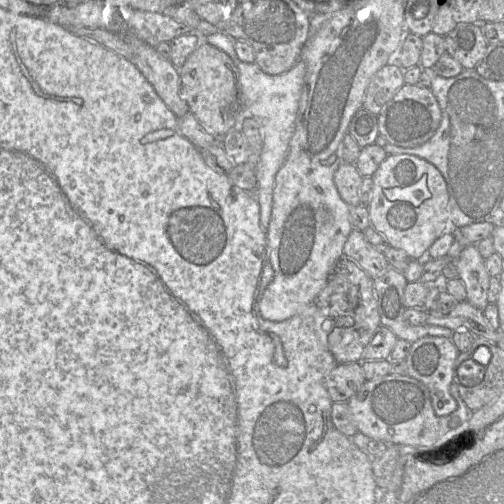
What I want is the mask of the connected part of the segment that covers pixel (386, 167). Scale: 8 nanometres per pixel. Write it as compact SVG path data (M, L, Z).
M411 154L388 155L371 178L372 195L367 205L371 226L384 236L391 247L404 251L412 260L416 260L428 254L428 249L442 234L455 230L448 219L446 181L432 163Z

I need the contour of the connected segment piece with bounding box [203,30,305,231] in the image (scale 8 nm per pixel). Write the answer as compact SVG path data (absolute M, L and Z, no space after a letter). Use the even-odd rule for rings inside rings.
M213 30L205 35L203 40L224 51L234 62L240 73L243 113L252 115L259 124L263 148L257 166L256 195L260 205L261 226L266 231L272 213L276 176L287 158L290 140L295 131L299 101L304 84L305 64L299 59L289 71L279 75L270 75L263 72L255 62L241 61L234 49L234 40L223 30Z

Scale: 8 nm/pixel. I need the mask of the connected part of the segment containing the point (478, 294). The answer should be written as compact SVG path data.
M473 244L464 245L454 260L460 278L466 289L466 301L483 311L489 304L487 294L490 277L485 259Z

